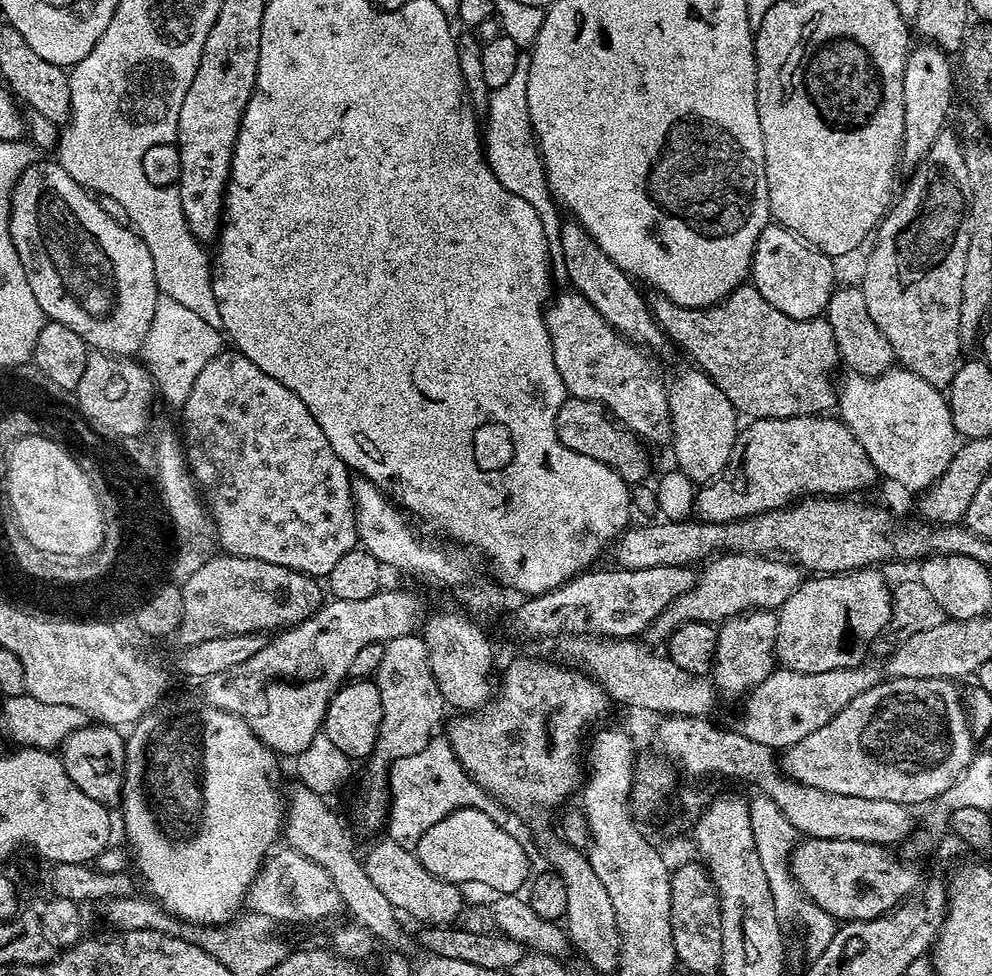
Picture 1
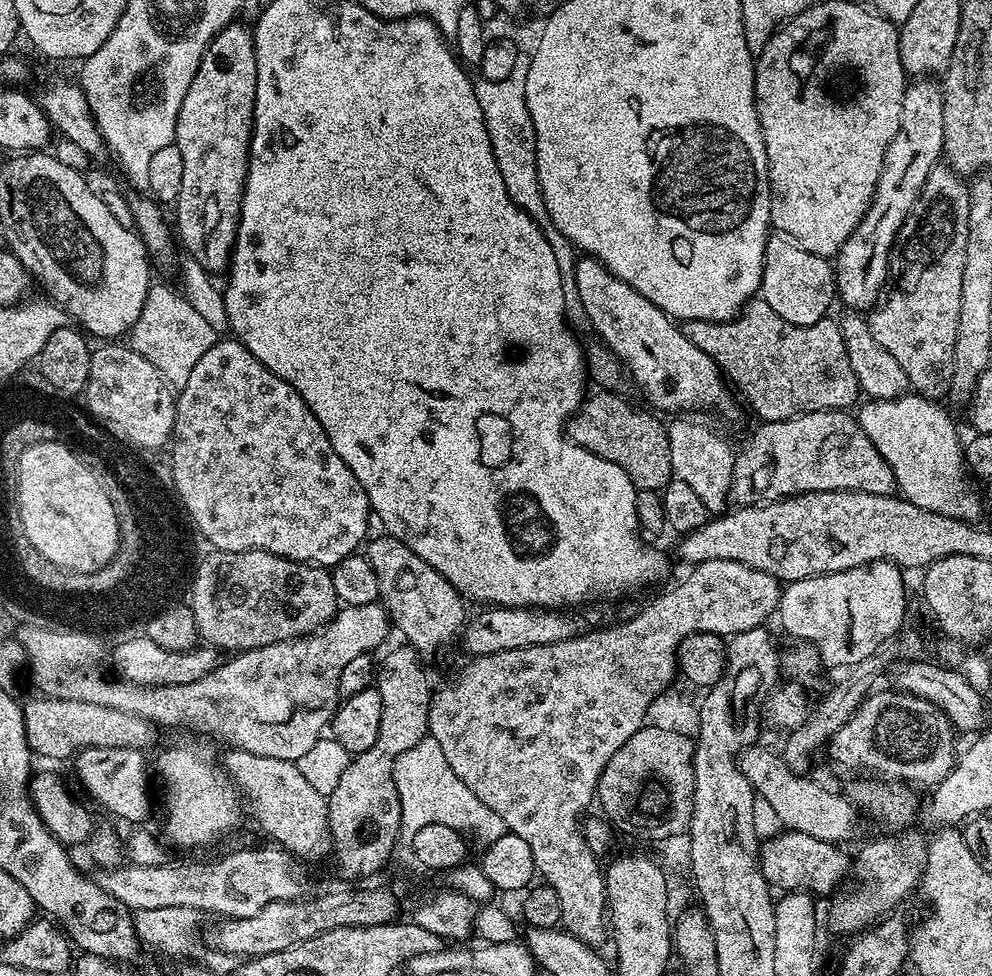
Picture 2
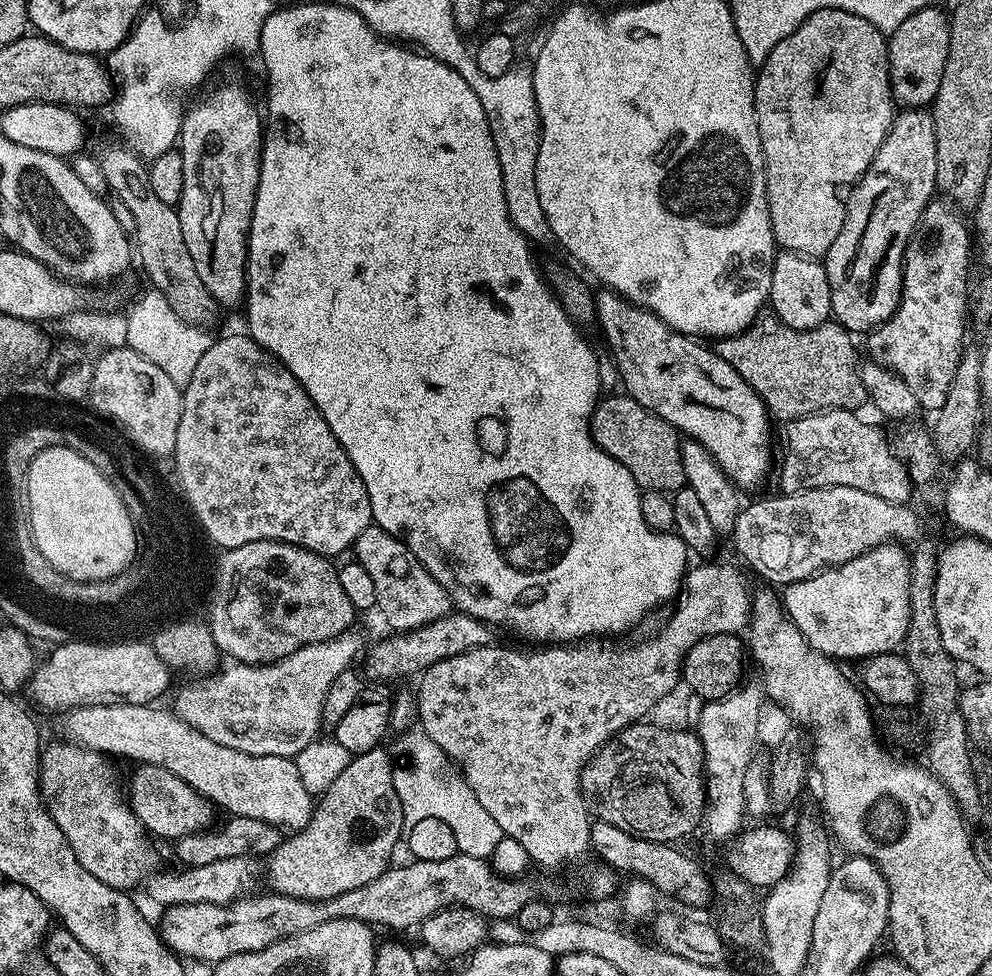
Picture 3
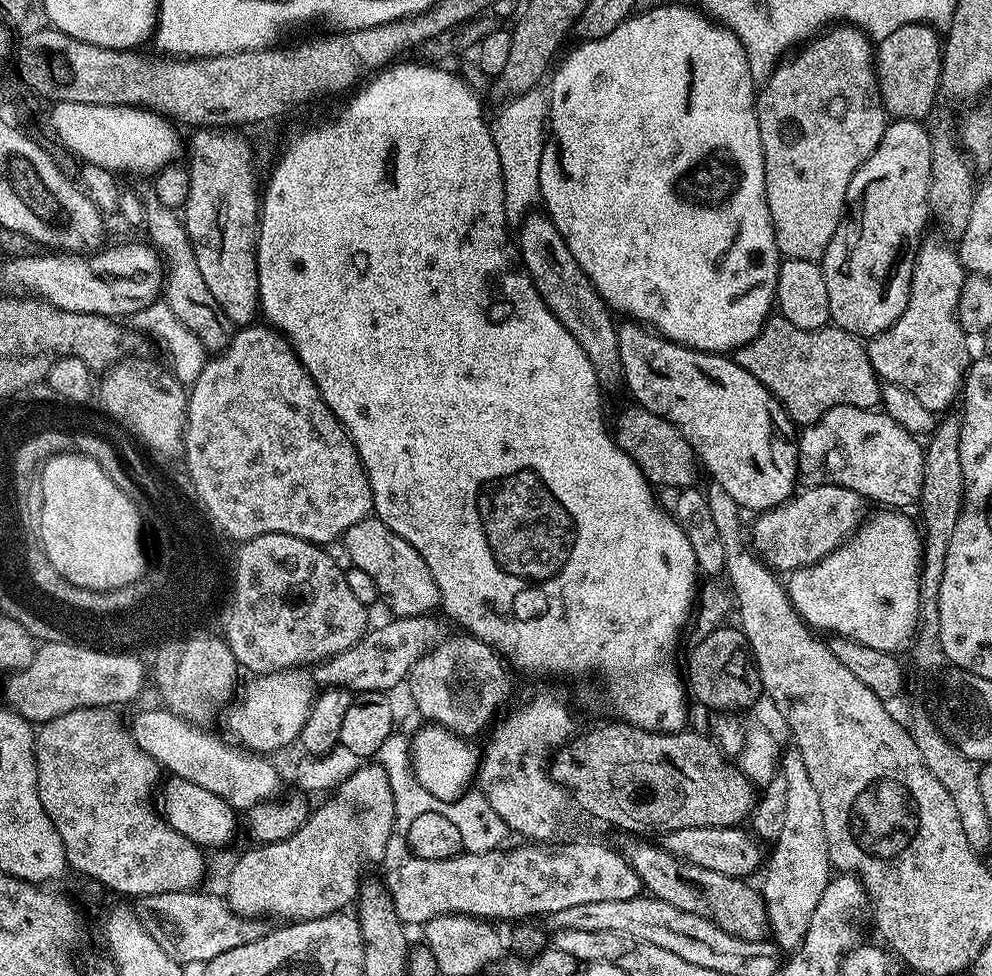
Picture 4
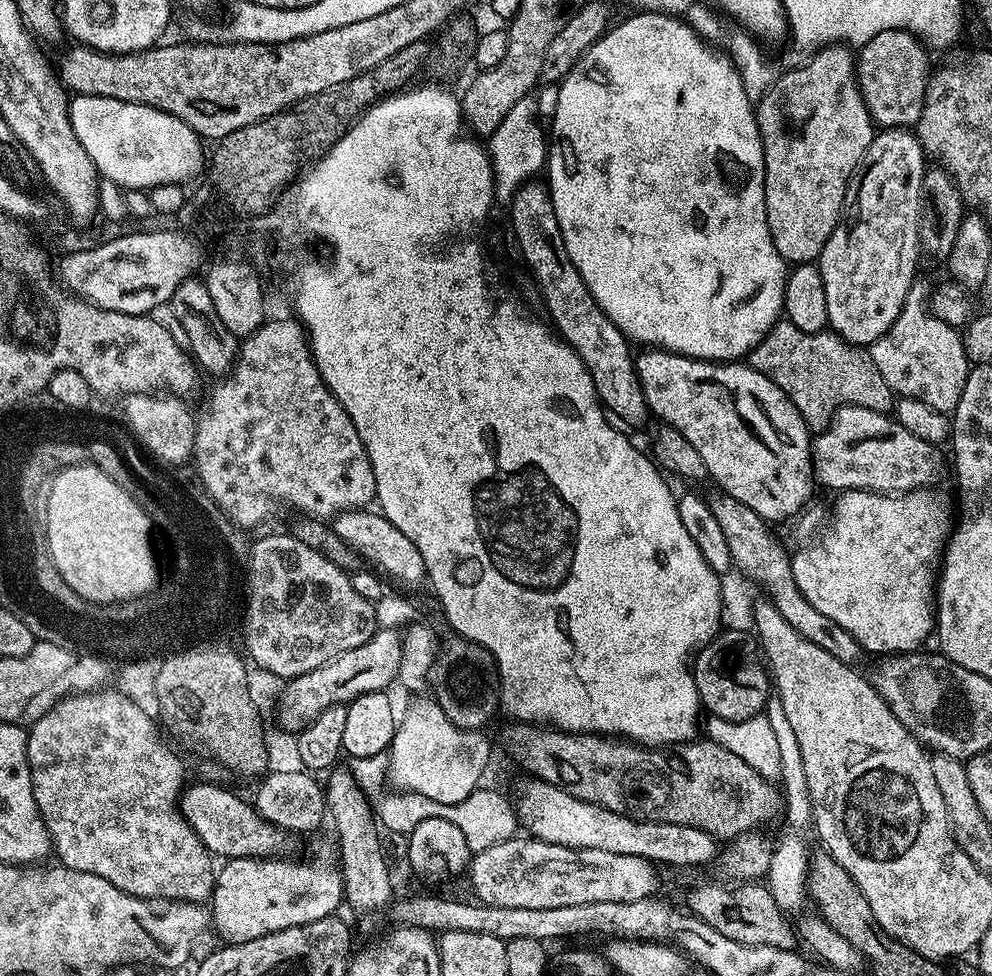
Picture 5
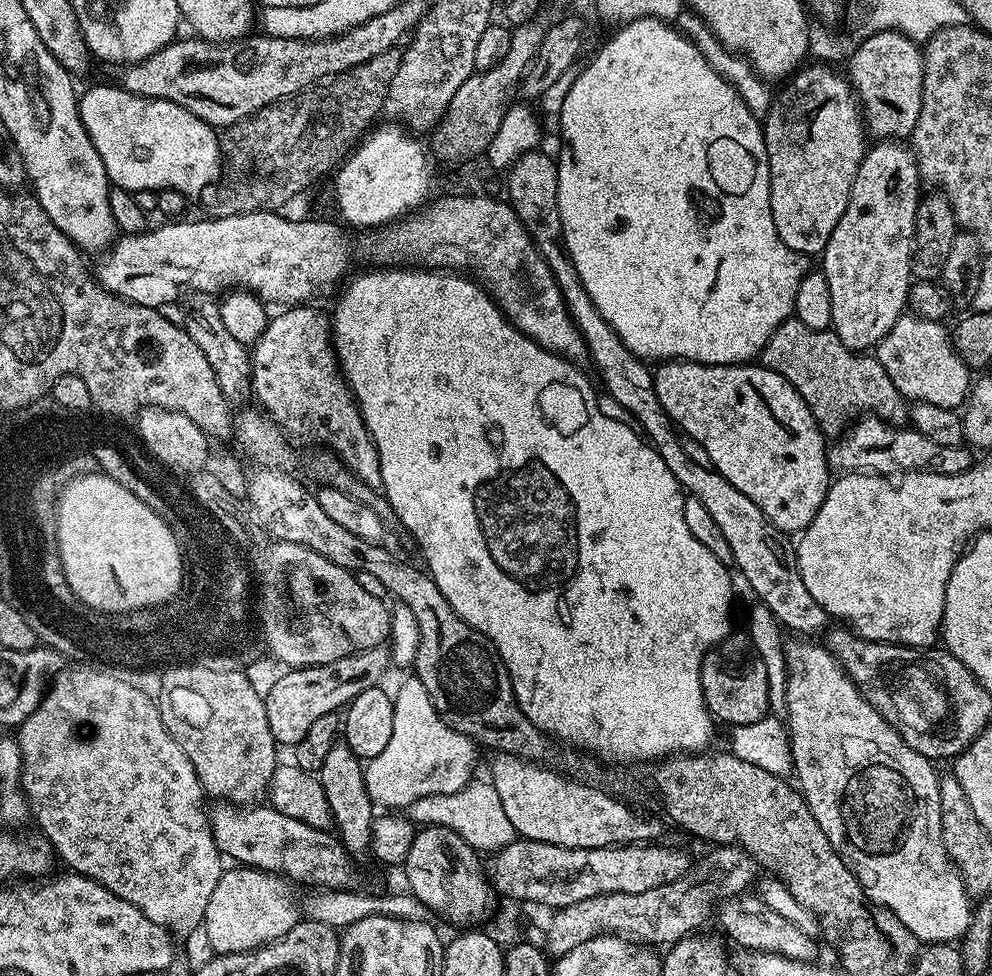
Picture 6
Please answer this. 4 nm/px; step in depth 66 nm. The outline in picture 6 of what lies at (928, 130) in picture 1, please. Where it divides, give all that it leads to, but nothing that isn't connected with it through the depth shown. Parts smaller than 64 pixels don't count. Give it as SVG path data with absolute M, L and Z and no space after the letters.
M876 142L873 145L864 153L864 160L858 166L852 187L852 197L822 253L822 271L826 282L830 282L831 331L854 352L875 349L881 338L894 326L894 322L905 315L908 290L914 283L912 239L916 207L922 199L922 181L915 155L900 142Z

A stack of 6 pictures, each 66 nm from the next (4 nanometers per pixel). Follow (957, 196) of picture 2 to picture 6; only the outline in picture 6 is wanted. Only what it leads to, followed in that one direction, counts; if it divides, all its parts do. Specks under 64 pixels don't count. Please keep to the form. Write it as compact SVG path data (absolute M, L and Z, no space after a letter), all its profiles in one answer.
M902 315L876 345L874 355L882 362L886 374L890 374L890 382L898 386L905 400L918 404L930 402L930 406L956 410L967 401L970 370L962 358L958 358L949 329L944 326L939 320Z

